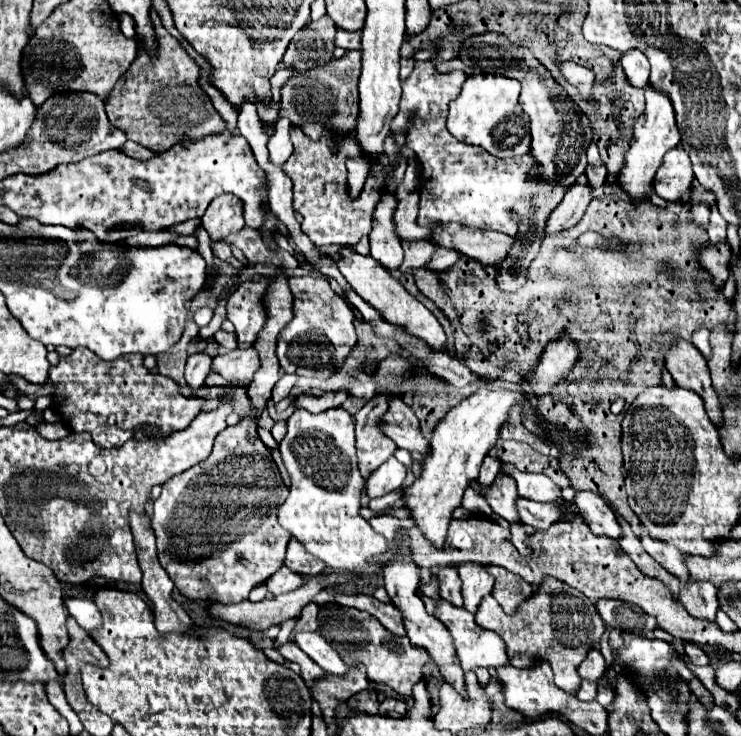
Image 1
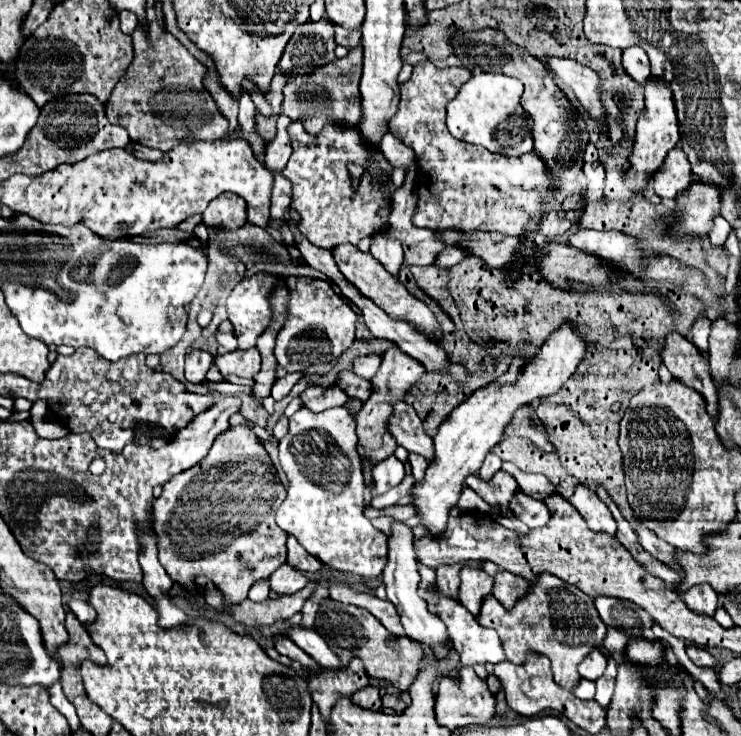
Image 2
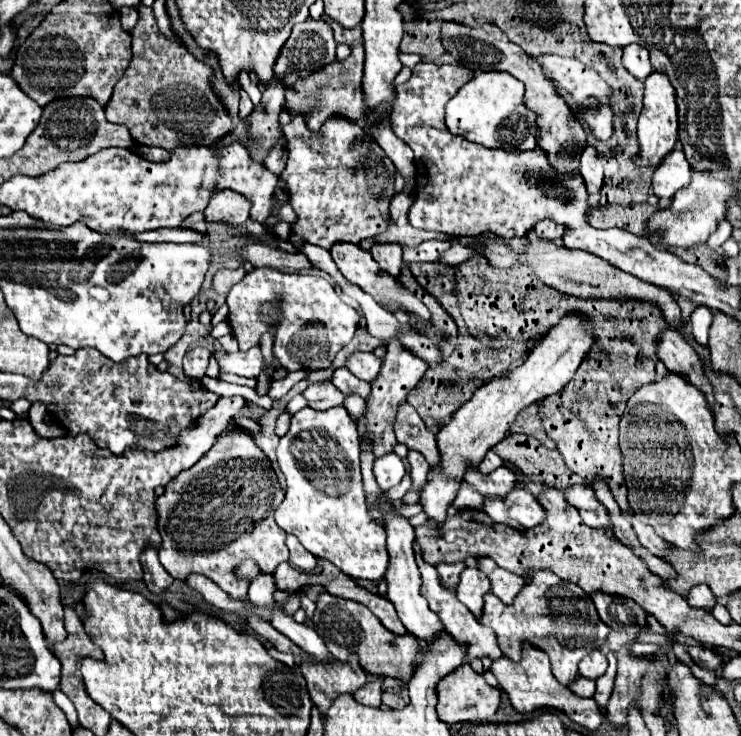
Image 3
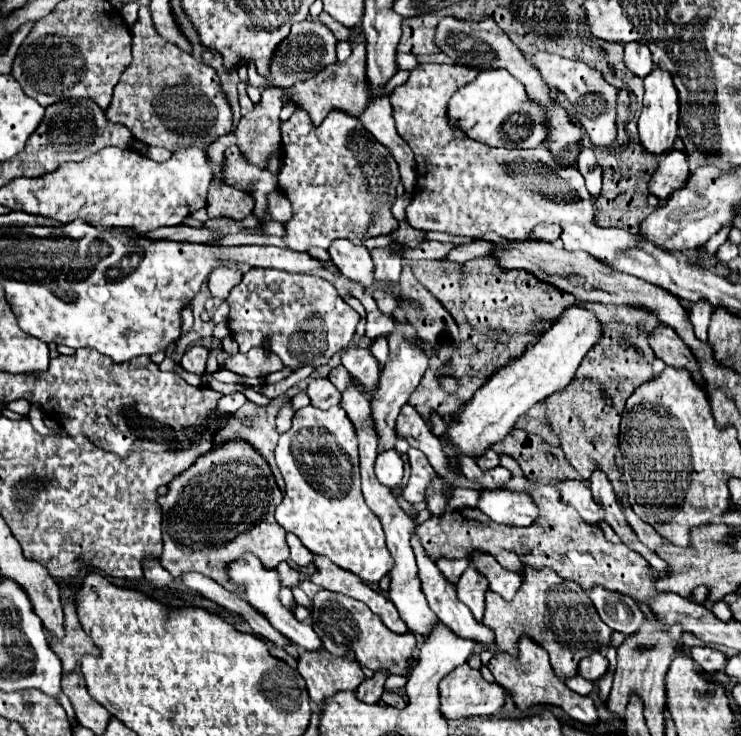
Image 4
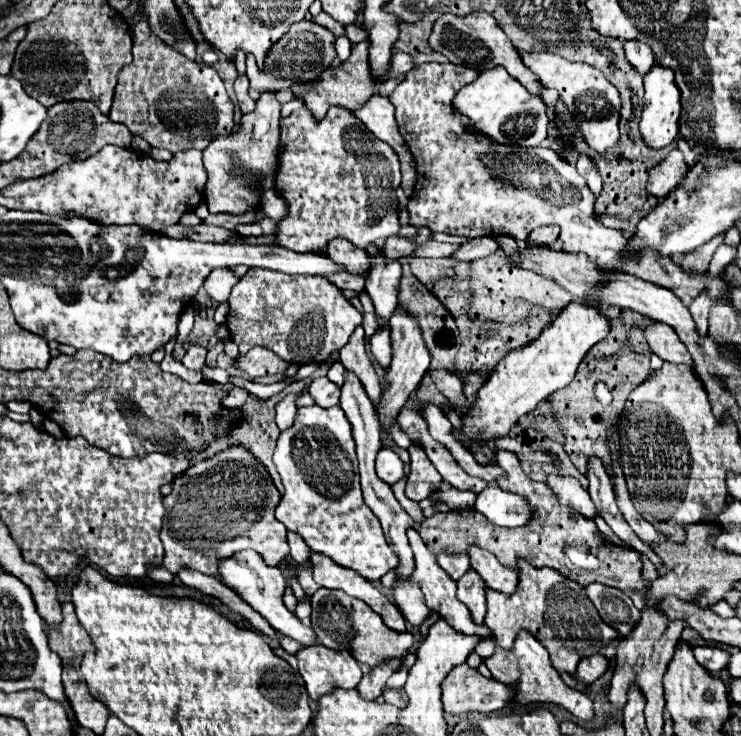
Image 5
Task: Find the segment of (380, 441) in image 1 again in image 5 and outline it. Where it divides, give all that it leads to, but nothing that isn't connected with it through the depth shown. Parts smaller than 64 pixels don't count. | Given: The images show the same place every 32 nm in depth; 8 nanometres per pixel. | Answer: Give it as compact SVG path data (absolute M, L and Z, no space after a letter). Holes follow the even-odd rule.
M402 304L396 306L396 310L392 312L392 318L390 318L390 328L392 328L392 348L394 348L394 358L392 358L392 364L390 368L386 370L388 374L388 390L382 394L382 400L380 400L380 406L378 406L378 416L380 416L380 424L390 430L390 424L392 420L398 416L400 408L404 406L406 398L410 396L412 390L418 388L420 380L424 378L424 374L428 372L430 368L430 352L424 344L424 338L420 334L420 324L416 324L416 318L414 314L410 314Z

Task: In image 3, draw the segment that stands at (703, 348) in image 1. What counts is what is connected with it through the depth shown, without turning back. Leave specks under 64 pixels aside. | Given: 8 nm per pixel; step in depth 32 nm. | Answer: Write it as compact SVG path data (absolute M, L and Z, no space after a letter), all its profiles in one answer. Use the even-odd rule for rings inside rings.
M698 304L696 310L692 312L692 320L690 320L690 332L692 332L696 342L700 342L700 344L708 342L710 320L712 320L712 310L708 306Z

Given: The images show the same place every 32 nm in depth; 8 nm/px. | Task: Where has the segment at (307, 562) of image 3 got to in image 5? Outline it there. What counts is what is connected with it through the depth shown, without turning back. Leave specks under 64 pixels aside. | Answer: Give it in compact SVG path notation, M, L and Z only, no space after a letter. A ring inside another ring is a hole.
M288 532L288 544L290 544L290 550L292 550L292 560L294 560L296 564L304 564L304 562L308 560L308 556L310 556L308 544L304 544L304 542L296 536L296 532Z

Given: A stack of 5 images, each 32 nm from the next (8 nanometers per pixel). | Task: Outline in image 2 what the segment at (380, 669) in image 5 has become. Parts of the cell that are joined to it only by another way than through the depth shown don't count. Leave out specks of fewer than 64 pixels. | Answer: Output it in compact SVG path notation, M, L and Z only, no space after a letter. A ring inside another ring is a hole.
M368 684L366 688L362 688L360 692L356 692L352 696L354 704L362 706L362 708L370 708L370 710L380 710L382 700L380 700L380 688L376 684Z

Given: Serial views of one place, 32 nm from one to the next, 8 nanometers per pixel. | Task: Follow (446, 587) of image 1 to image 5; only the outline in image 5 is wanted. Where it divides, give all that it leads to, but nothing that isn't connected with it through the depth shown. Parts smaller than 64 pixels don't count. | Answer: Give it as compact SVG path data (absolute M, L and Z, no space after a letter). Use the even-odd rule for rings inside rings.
M440 552L438 564L440 564L440 568L444 568L454 580L458 580L460 576L464 576L464 572L468 572L468 568L470 568L468 556L448 556L448 552Z

